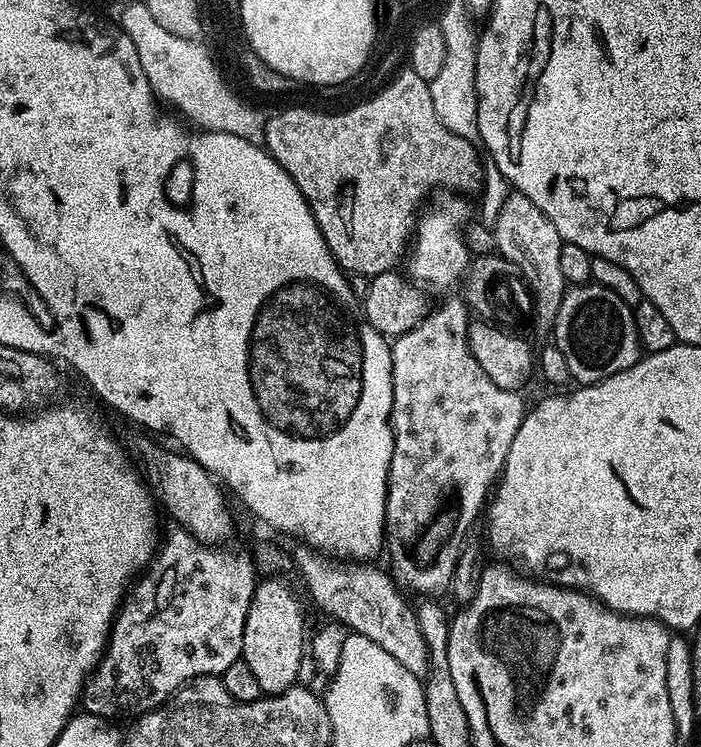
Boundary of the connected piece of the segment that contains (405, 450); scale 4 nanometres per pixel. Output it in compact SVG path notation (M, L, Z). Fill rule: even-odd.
M463 299L444 300L414 330L395 337L390 344L394 450L388 463L386 556L388 552L392 559L390 575L401 589L424 592L420 594L432 598L443 597L443 592L451 589L454 570L466 544L464 535L479 516L481 519L486 501L503 473L510 442L514 442L514 434L518 434L526 415L523 395L494 386L486 370L478 366L478 358L474 358L468 345L469 323L470 309Z

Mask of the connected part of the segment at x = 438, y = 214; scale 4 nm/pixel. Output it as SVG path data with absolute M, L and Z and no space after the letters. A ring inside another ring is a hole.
M444 190L433 195L419 213L414 239L406 256L406 264L408 260L406 272L413 281L428 285L452 284L455 280L460 282L465 279L470 267L470 249L466 243L468 204L464 200L467 199L463 195Z

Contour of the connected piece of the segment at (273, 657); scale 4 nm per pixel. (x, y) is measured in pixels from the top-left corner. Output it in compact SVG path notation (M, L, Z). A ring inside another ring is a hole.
M264 578L257 583L250 610L246 614L246 630L242 634L240 651L246 666L250 666L250 671L256 675L261 693L268 696L279 696L293 687L306 664L304 608L295 590L280 579L284 578Z

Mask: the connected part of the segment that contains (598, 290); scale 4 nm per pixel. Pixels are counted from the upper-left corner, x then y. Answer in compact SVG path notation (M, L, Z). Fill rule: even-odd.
M595 282L578 284L565 291L550 336L558 350L562 350L573 381L596 384L640 361L642 349L632 309L633 305L622 302L614 290L606 290Z

